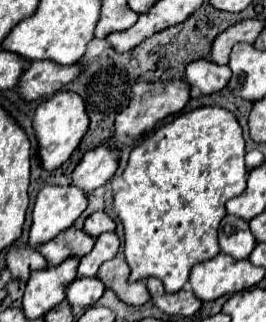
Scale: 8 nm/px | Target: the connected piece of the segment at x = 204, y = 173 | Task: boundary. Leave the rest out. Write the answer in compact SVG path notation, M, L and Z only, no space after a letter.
M203 106L185 112L147 134L141 144L131 150L123 172L125 186L113 196L113 210L125 228L125 260L131 268L129 282L155 276L165 284L167 292L179 292L197 262L211 260L219 254L217 230L219 222L225 218L225 202L245 192L247 168L243 156L245 140L241 126L229 110L219 106Z

